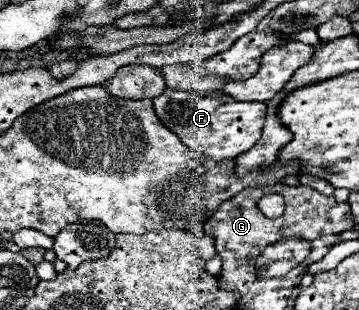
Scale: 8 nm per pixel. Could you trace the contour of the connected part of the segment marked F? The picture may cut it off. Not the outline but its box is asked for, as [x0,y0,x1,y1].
[153,88,267,160]

